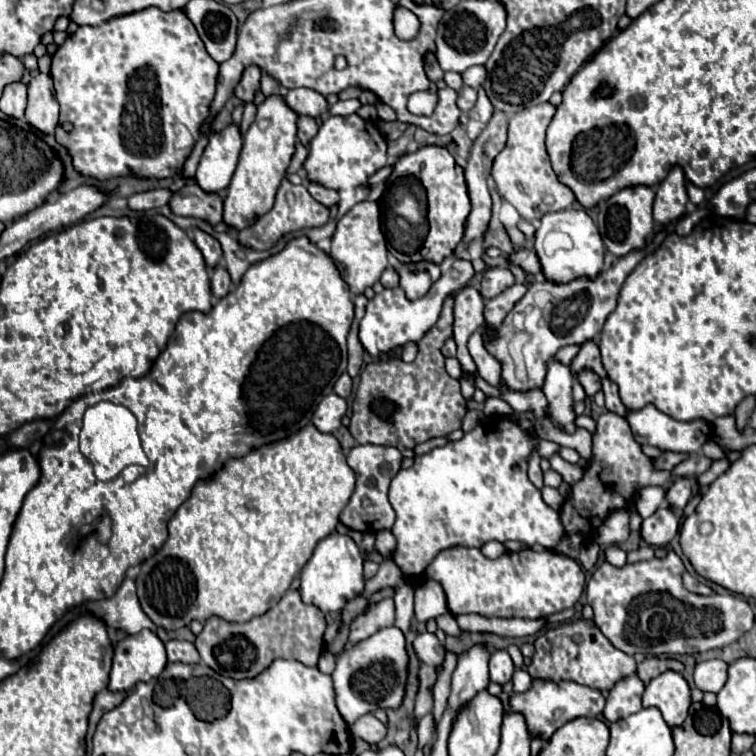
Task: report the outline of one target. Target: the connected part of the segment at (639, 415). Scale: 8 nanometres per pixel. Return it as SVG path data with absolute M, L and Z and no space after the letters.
M652 404L632 410L626 416L634 438L640 444L652 444L660 450L672 450L672 452L700 452L702 444L710 436L710 426L704 420L692 420L692 422L680 422L672 416L666 416Z

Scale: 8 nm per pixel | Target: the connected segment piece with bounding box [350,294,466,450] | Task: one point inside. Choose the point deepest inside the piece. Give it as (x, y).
(397, 404)

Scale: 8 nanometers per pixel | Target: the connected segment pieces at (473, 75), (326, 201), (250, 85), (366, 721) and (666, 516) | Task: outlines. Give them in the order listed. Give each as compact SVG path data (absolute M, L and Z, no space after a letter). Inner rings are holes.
M470 66L468 70L462 72L462 78L464 78L464 84L478 90L486 80L486 68L484 66Z
M306 180L304 186L306 186L306 190L308 190L320 204L324 204L324 206L328 206L328 208L338 202L338 192L332 190L332 188L326 188L326 186L322 186L322 184L314 182L314 180Z
M250 66L250 68L244 70L242 80L238 82L238 86L236 86L236 90L234 90L234 94L236 94L242 102L254 100L254 94L256 94L256 90L260 88L260 74L262 74L262 72L260 72L258 66Z
M364 714L356 720L352 732L368 744L378 744L386 736L386 726L374 714Z
M662 504L650 518L642 520L640 532L650 546L666 546L674 536L678 536L678 530L680 530L678 512L672 506Z

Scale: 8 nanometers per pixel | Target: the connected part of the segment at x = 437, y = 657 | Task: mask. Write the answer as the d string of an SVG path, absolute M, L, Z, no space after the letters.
M430 632L418 634L414 640L414 652L420 662L430 666L440 666L444 662L444 646Z

